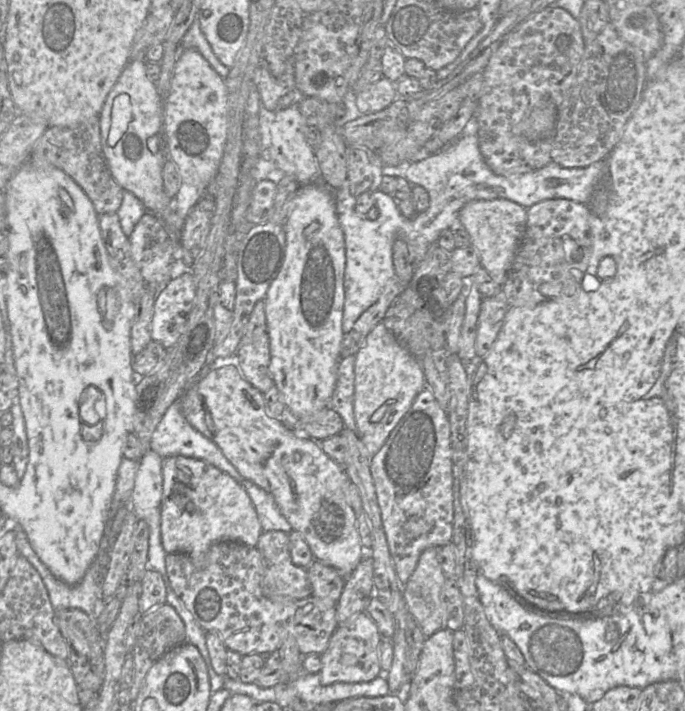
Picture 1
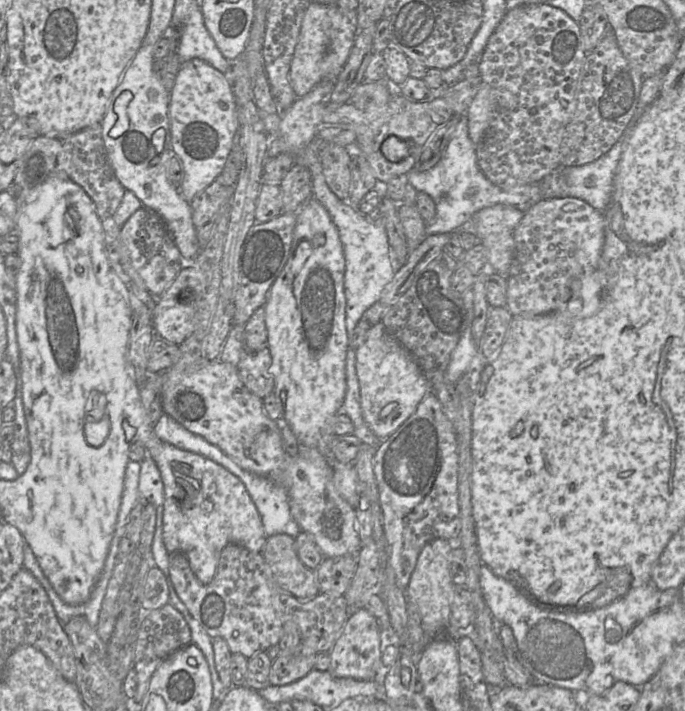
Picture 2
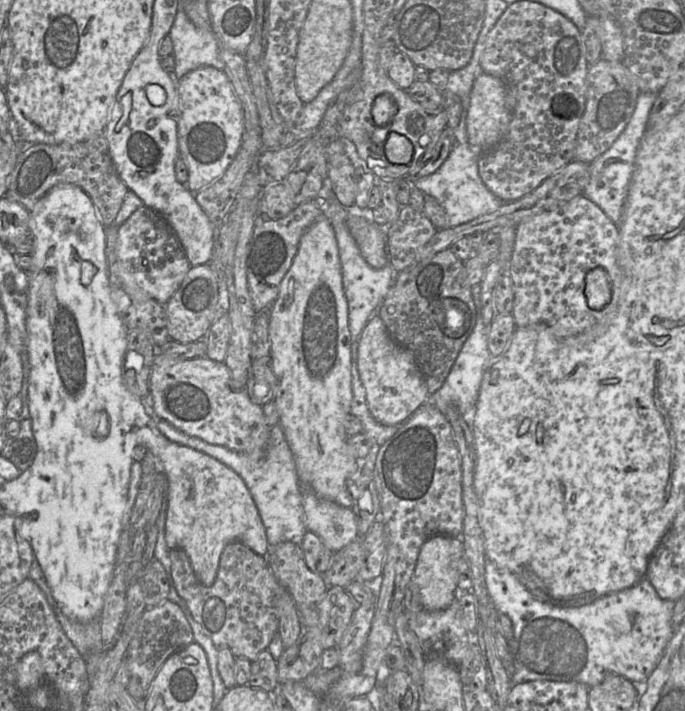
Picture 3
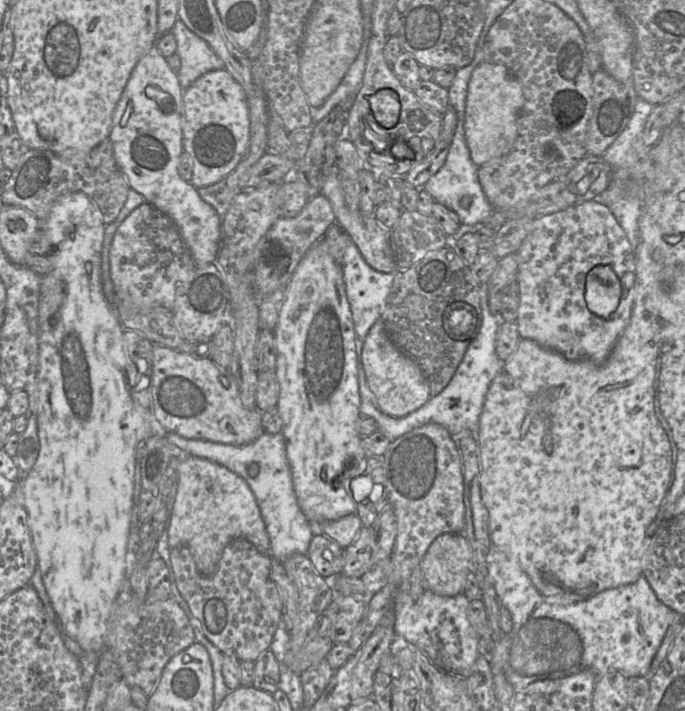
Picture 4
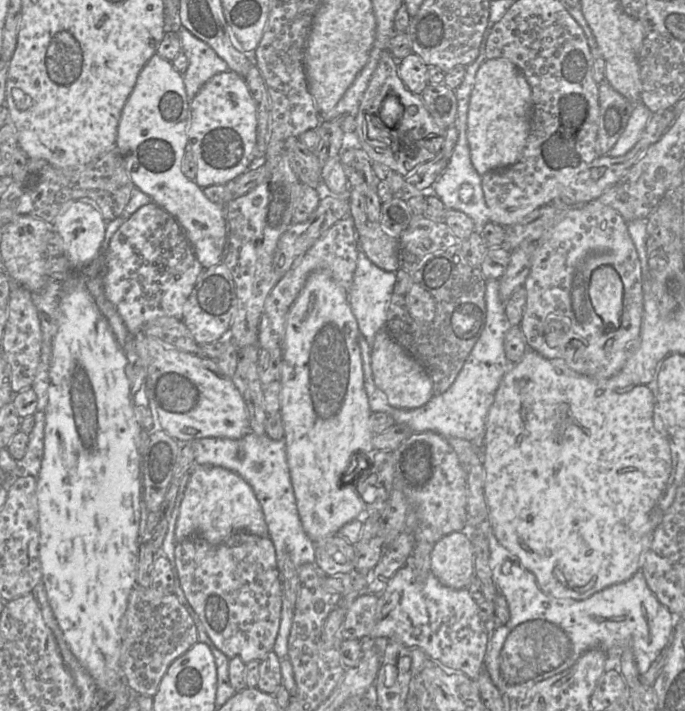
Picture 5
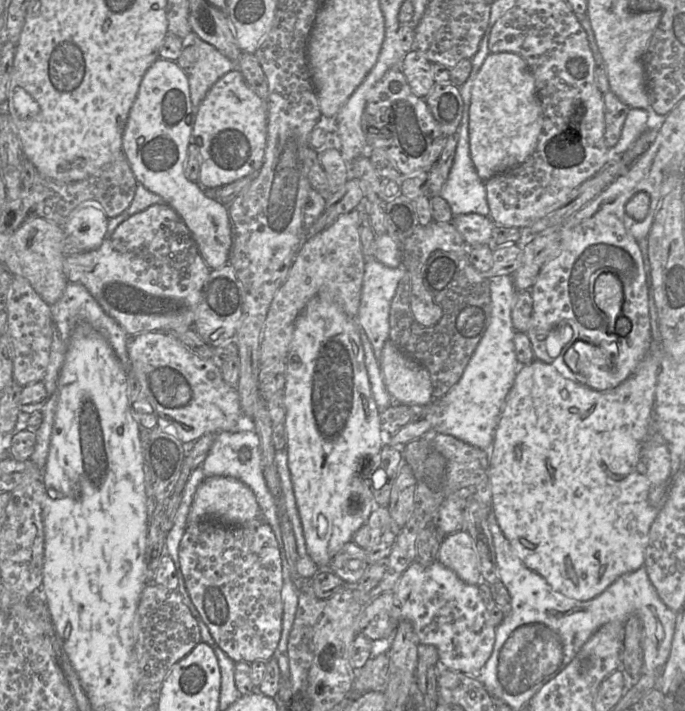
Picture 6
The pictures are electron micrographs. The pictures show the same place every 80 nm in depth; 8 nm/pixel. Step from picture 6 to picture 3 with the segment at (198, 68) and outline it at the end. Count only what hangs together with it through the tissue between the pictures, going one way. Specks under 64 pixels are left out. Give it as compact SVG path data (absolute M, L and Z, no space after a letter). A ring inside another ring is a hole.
M180 8L168 35L173 42L175 79L200 66L224 69L225 63L220 57L218 39L213 30L195 26Z

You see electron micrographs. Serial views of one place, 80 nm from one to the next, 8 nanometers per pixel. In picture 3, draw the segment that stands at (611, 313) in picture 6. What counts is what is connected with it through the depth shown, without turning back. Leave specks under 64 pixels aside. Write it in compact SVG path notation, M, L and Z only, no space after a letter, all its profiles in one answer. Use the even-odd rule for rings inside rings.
M601 267L590 270L585 279L585 297L588 307L602 312L613 297L612 282L607 271Z

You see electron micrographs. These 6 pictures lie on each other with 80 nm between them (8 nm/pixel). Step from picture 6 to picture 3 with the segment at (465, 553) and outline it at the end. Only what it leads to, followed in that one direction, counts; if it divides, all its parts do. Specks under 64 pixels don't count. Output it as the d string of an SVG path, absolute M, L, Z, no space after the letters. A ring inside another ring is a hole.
M434 535L421 547L411 582L418 587L423 609L444 610L455 601L457 562L464 557L464 544L458 535Z

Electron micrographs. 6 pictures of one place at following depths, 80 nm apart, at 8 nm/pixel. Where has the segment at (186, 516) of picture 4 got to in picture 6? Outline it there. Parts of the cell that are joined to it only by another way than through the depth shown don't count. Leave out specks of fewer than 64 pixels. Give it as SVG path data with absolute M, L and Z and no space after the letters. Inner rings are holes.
M206 476L198 486L187 517L187 525L202 520L215 520L224 526L242 526L262 522L261 511L252 490L229 476Z

